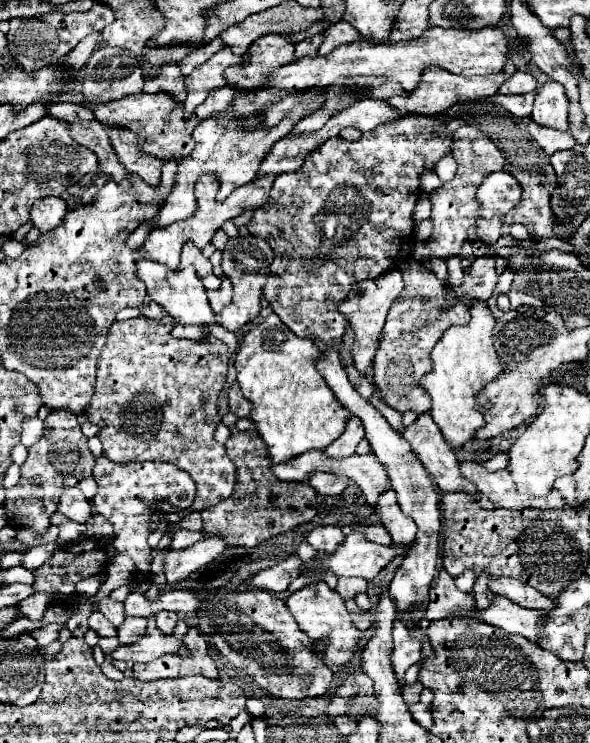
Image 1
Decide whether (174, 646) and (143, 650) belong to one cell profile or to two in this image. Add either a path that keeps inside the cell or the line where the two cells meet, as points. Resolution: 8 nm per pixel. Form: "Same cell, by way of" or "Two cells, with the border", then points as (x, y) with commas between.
Same cell, by way of (158, 646)

